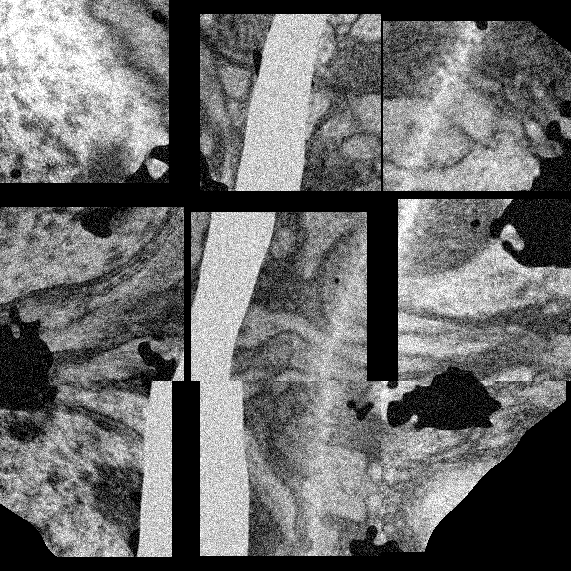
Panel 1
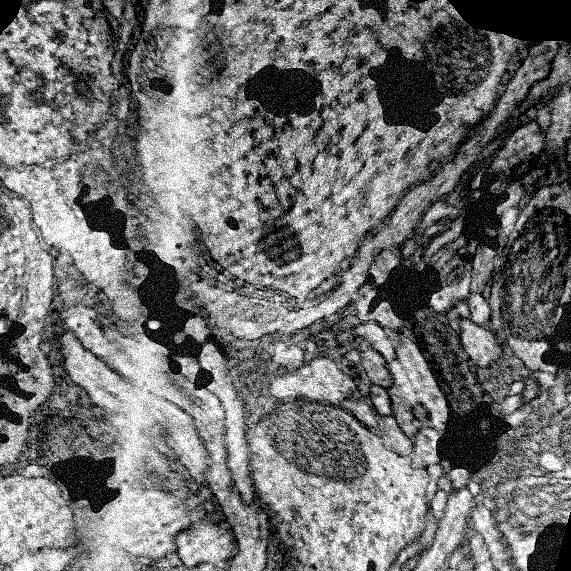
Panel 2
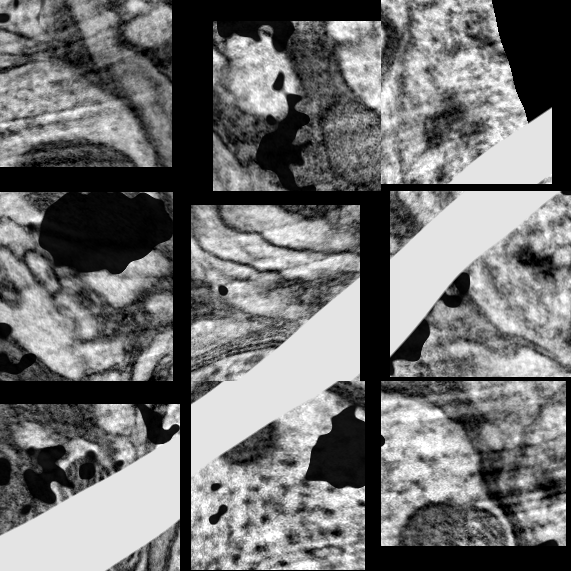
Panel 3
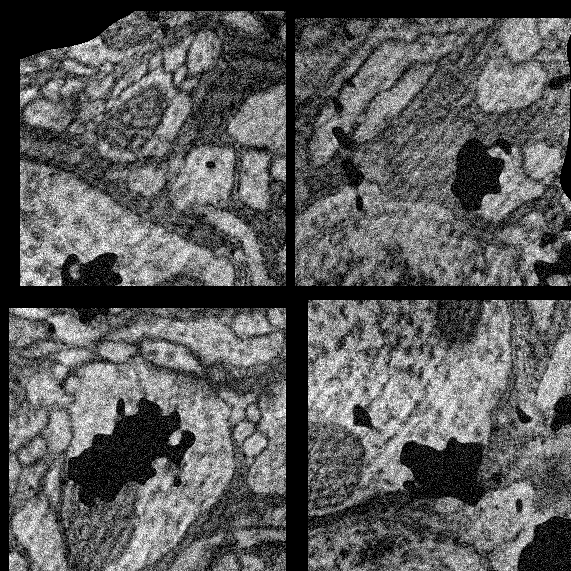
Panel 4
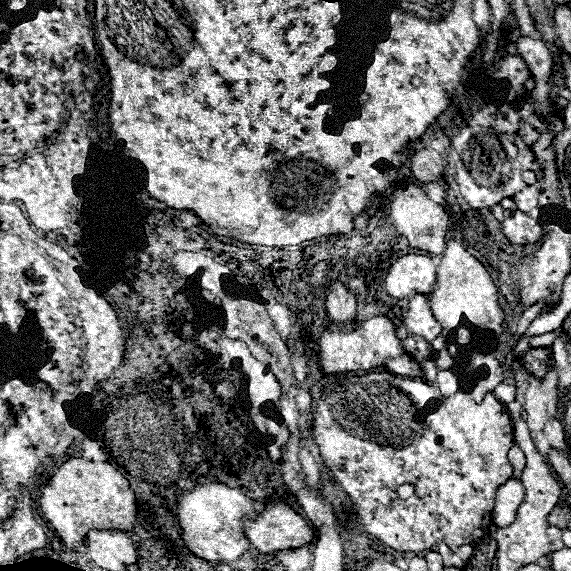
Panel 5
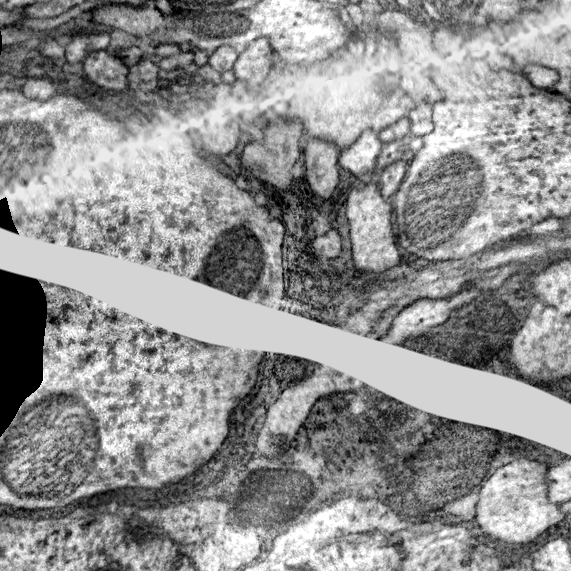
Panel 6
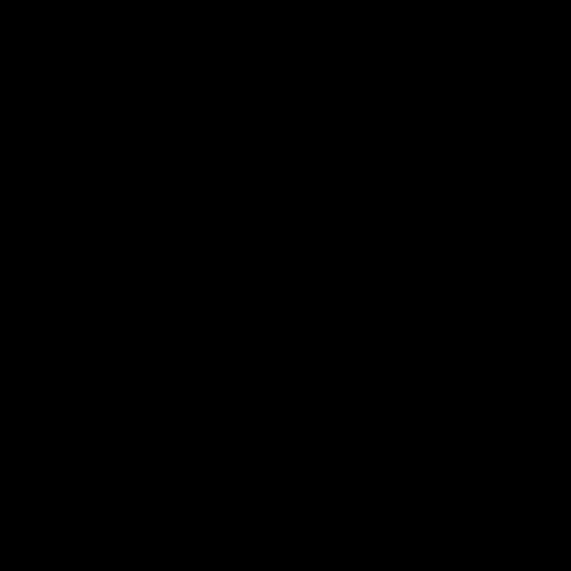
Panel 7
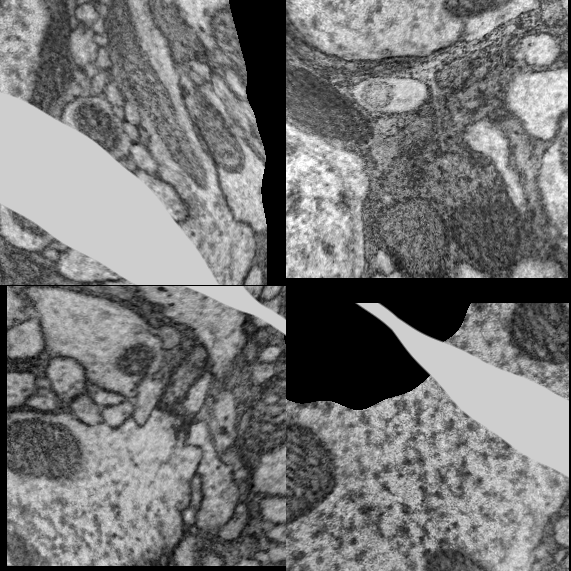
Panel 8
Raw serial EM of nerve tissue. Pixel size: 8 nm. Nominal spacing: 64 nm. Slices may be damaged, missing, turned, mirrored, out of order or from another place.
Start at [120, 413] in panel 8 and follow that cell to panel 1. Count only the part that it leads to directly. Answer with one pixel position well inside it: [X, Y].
[451, 145]

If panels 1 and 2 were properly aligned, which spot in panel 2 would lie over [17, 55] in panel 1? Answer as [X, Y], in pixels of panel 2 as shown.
[351, 148]

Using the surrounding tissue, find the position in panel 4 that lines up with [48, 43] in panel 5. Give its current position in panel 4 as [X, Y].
[356, 561]

